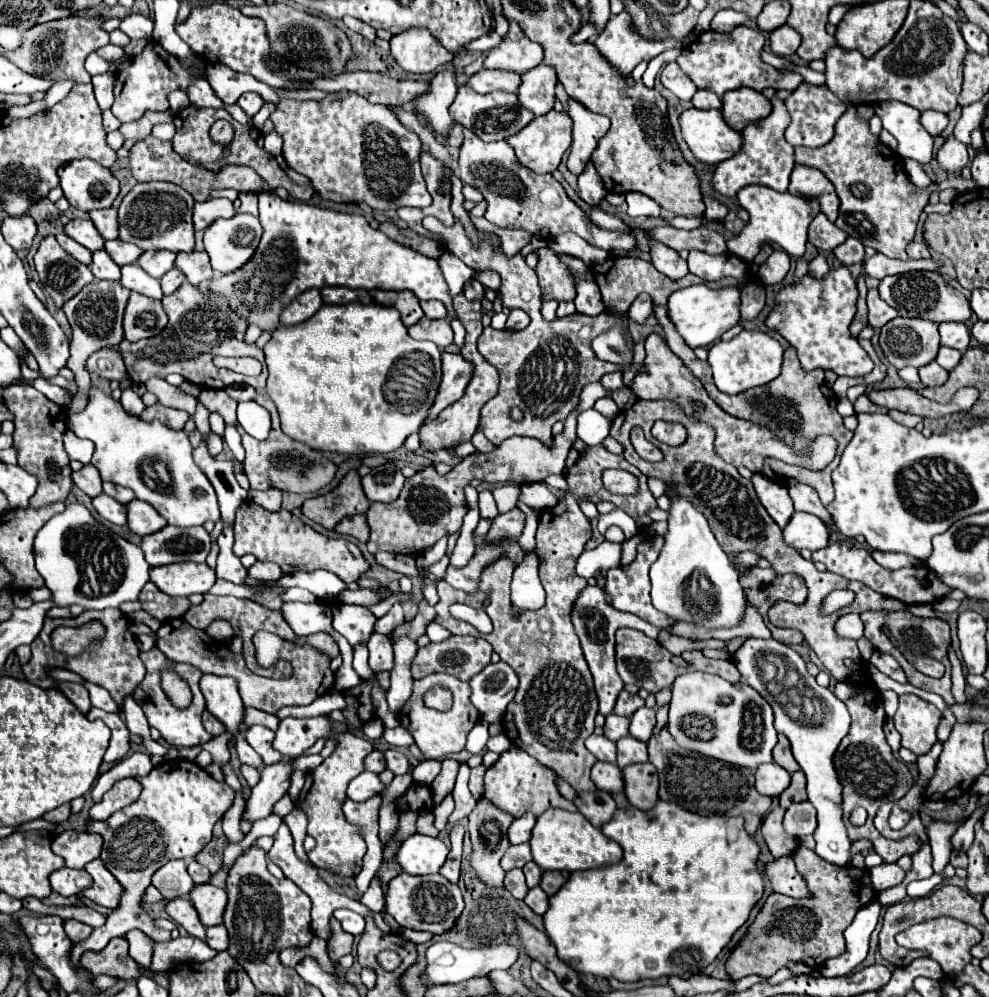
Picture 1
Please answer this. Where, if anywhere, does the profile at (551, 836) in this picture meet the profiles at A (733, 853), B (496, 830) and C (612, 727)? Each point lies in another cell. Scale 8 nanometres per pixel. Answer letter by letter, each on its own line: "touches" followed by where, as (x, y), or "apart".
A: touches (604, 865)
B: apart
C: apart

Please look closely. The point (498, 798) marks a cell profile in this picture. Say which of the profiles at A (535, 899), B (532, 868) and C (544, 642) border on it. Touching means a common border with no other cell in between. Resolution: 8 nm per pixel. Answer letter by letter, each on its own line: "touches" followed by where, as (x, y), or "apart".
A: apart
B: apart
C: touches (536, 759)

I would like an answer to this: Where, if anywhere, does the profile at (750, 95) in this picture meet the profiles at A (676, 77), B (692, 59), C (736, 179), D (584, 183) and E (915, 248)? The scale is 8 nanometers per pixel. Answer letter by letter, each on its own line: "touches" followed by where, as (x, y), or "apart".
A: apart
B: touches (742, 87)
C: touches (759, 119)
D: apart
E: apart

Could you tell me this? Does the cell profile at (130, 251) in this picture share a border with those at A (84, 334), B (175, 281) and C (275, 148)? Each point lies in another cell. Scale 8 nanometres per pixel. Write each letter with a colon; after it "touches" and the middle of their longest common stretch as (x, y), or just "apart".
A: apart
B: apart
C: apart

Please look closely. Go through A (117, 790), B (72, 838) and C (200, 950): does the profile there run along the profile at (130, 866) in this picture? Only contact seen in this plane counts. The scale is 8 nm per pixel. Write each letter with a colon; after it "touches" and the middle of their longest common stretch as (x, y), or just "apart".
A: touches (126, 805)
B: touches (100, 849)
C: touches (163, 942)

